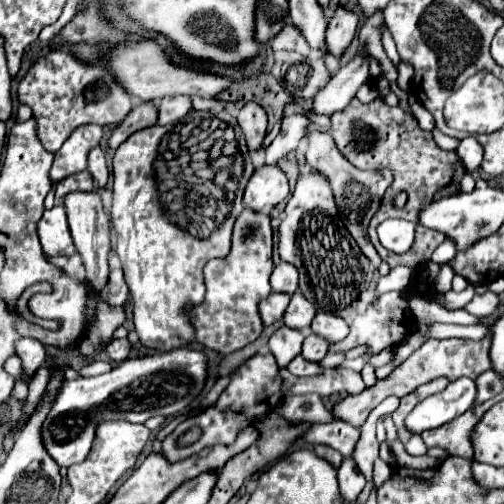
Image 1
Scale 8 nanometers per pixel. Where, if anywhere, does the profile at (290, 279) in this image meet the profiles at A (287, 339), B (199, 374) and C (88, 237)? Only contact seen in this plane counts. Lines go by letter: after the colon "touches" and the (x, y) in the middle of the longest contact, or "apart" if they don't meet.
A: apart
B: apart
C: apart

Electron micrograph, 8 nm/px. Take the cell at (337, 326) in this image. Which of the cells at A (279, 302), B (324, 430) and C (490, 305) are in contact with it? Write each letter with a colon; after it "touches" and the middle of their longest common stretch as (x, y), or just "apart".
A: apart
B: apart
C: apart

